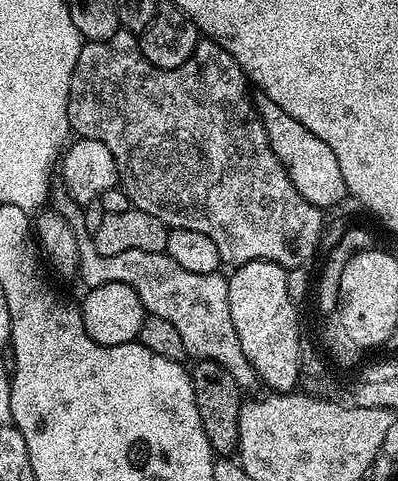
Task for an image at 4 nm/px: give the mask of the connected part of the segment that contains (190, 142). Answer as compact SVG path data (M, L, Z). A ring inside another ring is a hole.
M119 29L115 35L104 41L99 43L90 41L83 46L78 58L77 74L80 79L82 75L83 85L94 94L94 99L98 102L98 108L94 111L95 117L111 119L114 122L110 131L101 132L100 138L104 145L108 145L108 149L112 153L112 157L118 166L120 187L125 191L135 208L146 214L154 214L155 217L162 219L170 227L187 227L188 229L196 229L200 233L208 233L208 237L212 237L213 243L216 244L216 249L220 249L220 257L223 264L226 265L237 265L257 259L272 261L287 269L309 264L309 259L313 257L314 250L317 249L318 242L322 239L323 212L316 205L309 203L296 189L296 185L292 185L284 165L278 160L274 150L271 149L268 133L262 124L262 117L258 113L257 106L252 102L252 95L250 99L249 93L246 92L246 87L248 88L246 75L232 57L232 53L228 53L212 40L203 38L196 45L192 57L188 57L188 61L184 61L184 65L180 65L176 69L160 69L146 60L138 44L138 35L135 32Z

